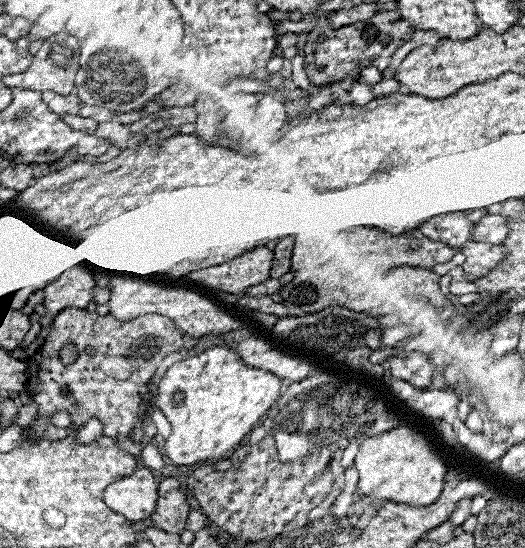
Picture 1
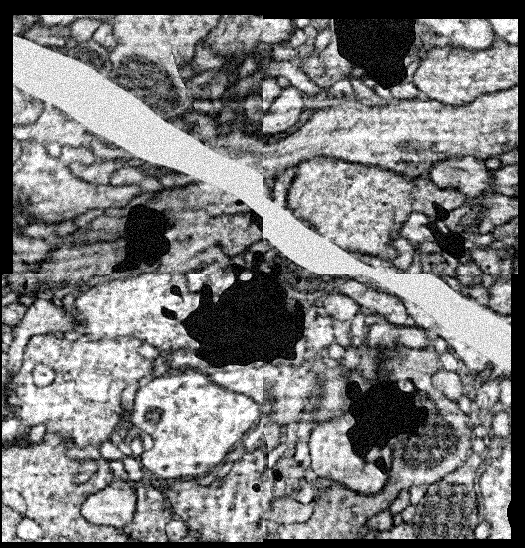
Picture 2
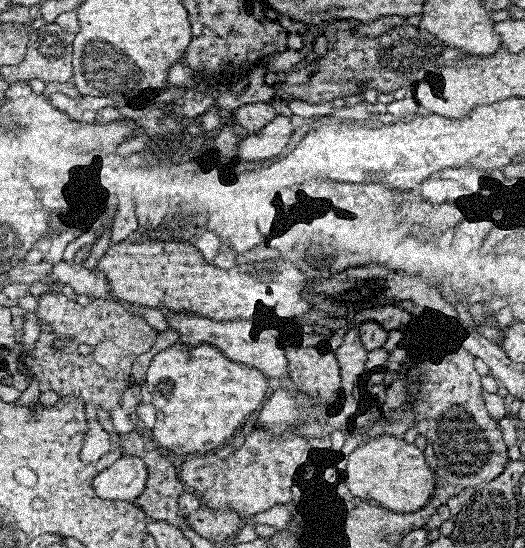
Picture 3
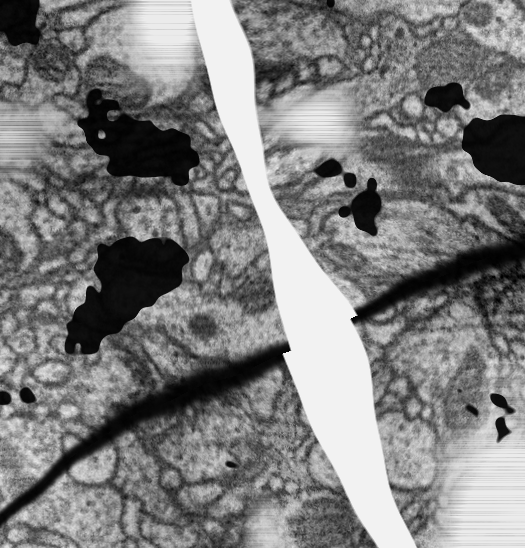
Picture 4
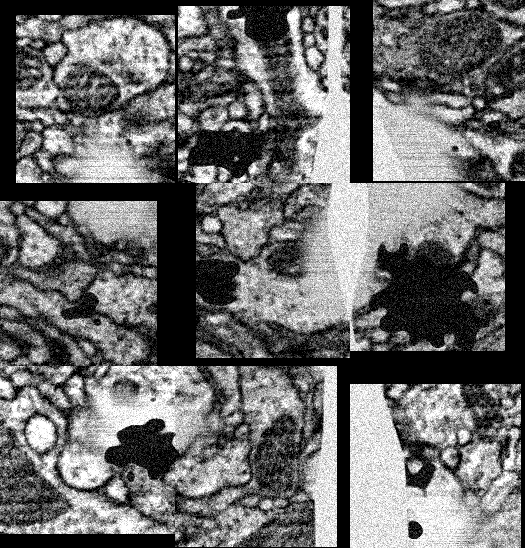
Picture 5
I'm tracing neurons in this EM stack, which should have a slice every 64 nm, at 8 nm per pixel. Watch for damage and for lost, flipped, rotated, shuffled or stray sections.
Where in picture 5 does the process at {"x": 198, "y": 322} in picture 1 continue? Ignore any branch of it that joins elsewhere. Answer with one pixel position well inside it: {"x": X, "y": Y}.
{"x": 294, "y": 287}

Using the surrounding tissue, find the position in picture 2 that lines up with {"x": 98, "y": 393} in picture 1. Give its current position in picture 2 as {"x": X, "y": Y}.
{"x": 75, "y": 411}

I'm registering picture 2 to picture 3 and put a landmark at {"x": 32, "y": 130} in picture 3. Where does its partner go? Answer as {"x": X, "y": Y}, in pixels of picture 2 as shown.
{"x": 43, "y": 198}

